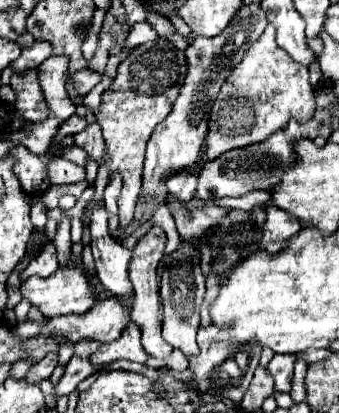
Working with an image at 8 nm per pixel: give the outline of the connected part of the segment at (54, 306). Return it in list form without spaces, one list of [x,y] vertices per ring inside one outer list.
[[[80,266],[58,268],[48,278],[32,276],[20,284],[20,290],[22,290],[22,296],[28,298],[34,306],[38,306],[46,318],[54,318],[54,316],[62,316],[62,314],[84,314],[98,300],[98,292],[96,292],[94,284],[90,282],[90,274],[84,272],[84,268],[80,268]]]

